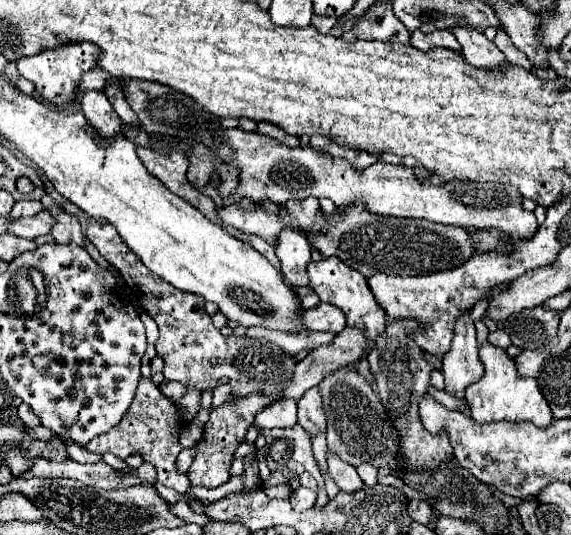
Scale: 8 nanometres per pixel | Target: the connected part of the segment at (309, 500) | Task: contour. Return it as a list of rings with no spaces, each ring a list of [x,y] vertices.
[[[298,488],[296,492],[292,492],[290,496],[290,504],[296,512],[304,512],[308,508],[312,508],[316,502],[316,492],[308,490],[308,488]]]

